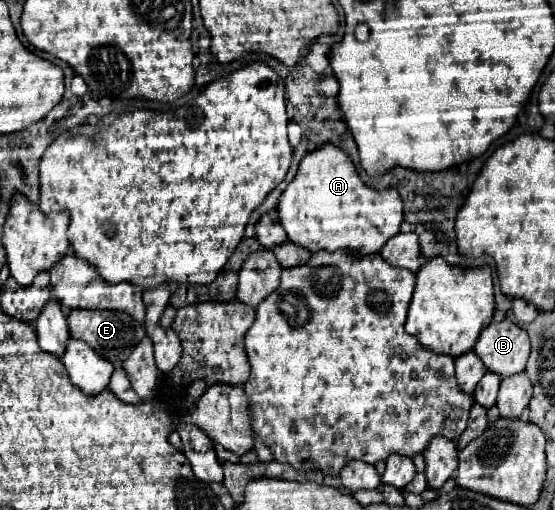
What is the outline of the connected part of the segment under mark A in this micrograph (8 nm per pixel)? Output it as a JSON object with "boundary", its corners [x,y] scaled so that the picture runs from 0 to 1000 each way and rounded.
{"boundary":[[[587,278],[544,310],[533,345],[505,384],[501,431],[519,471],[537,475],[559,494],[631,486],[652,498],[674,498],[721,455],[728,412],[717,373],[674,373],[659,365],[627,302],[598,278]]]}

